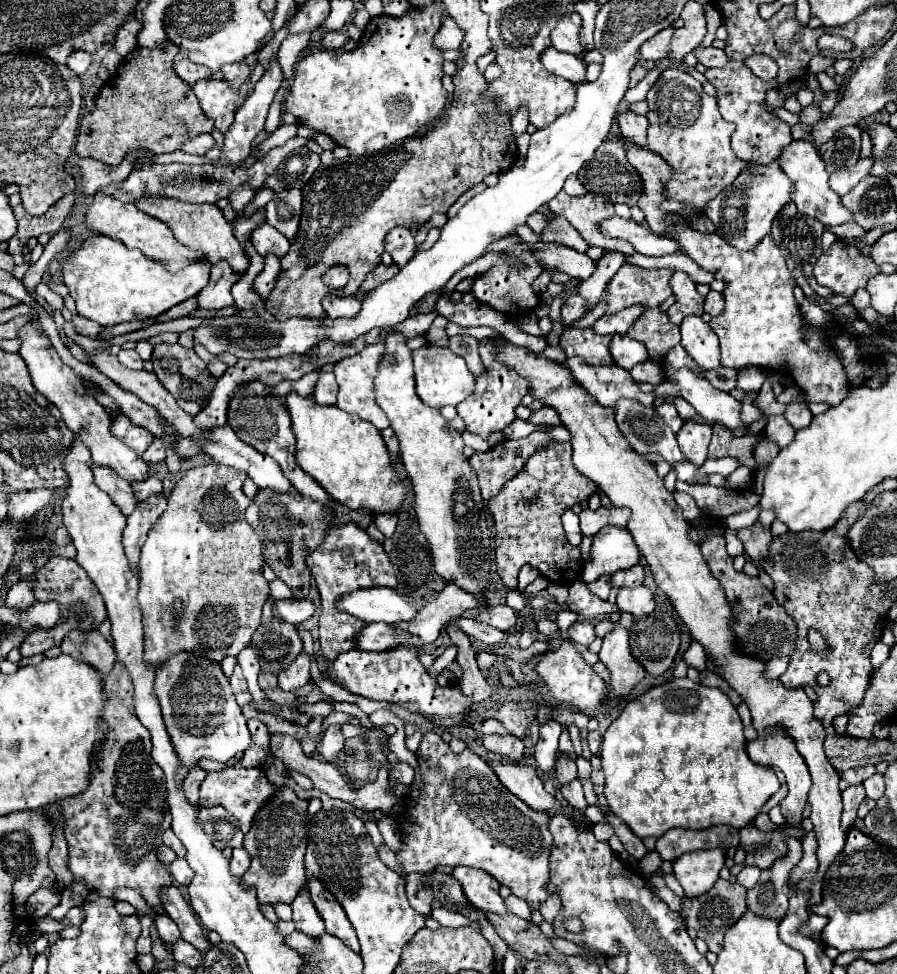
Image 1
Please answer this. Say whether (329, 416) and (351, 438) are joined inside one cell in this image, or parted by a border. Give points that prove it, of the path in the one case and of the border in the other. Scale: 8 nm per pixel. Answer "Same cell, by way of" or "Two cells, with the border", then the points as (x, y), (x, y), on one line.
Same cell, by way of (345, 422)

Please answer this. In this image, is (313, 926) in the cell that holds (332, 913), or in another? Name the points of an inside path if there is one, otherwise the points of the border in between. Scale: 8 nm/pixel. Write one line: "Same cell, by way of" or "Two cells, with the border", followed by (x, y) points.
Two cells, with the border (306, 886), (309, 888), (309, 895), (320, 918), (324, 921), (326, 933)

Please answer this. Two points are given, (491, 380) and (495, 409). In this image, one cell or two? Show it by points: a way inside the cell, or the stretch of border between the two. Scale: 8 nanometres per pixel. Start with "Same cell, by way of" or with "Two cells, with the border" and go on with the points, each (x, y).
Same cell, by way of (499, 405)

